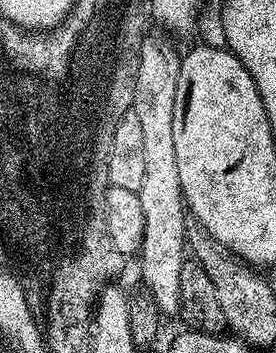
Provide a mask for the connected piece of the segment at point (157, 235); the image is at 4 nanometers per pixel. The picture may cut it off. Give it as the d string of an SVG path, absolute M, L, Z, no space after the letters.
M145 40L141 44L140 63L136 74L136 89L131 91L130 106L135 110L138 121L142 124L142 156L146 162L146 170L142 172L142 184L139 188L144 235L140 238L138 259L140 258L140 279L143 286L153 293L154 300L161 315L175 315L179 311L178 276L182 264L186 261L186 207L184 195L180 193L178 180L178 160L174 157L174 92L178 90L178 68L181 55L172 51L168 42L151 42Z

